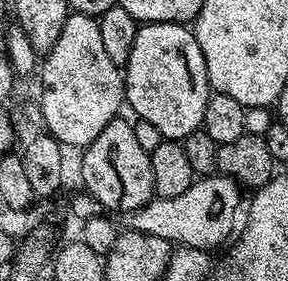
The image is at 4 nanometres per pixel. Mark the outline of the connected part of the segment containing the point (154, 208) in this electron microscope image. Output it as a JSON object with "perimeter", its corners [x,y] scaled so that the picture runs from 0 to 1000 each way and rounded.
{"perimeter":[[[750,612],[691,626],[649,680],[628,683],[628,698],[528,701],[524,715],[507,719],[483,747],[451,751],[448,804],[451,815],[503,826],[517,840],[559,840],[559,854],[611,879],[653,875],[733,897],[743,893],[743,875],[767,872],[774,858],[785,865],[819,815],[816,772],[830,762],[830,687],[837,687],[830,651],[785,633],[778,619]]]}

